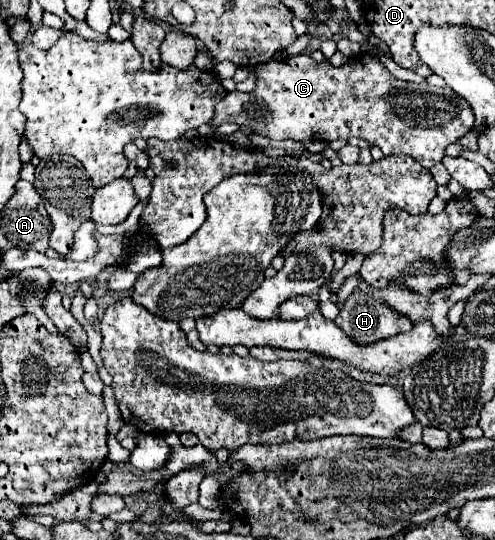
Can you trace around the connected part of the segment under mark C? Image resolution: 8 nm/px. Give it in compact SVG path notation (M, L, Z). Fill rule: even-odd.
M360 53L358 57L350 57L342 67L334 67L330 61L322 61L322 63L318 63L318 61L314 61L310 55L296 55L296 57L292 57L292 59L288 59L288 61L272 61L272 77L268 75L268 73L264 73L262 75L262 71L258 69L258 83L256 83L256 89L252 91L252 93L242 93L242 91L232 91L232 93L228 93L218 105L216 105L216 115L212 117L212 127L218 127L220 123L238 123L238 125L244 125L244 127L250 127L254 133L258 133L258 135L264 135L264 137L270 137L270 139L296 139L296 141L312 141L312 139L316 139L316 141L332 141L332 139L350 139L350 137L360 137L360 139L364 139L364 141L368 141L368 143L374 143L374 145L378 145L380 149L382 149L382 153L384 155L396 155L396 153L400 153L400 155L410 155L410 157L414 157L422 167L426 167L426 169L432 169L436 163L440 163L442 161L442 157L444 157L444 149L446 149L446 145L450 145L450 143L456 143L458 139L462 139L468 131L470 131L470 127L474 125L474 115L472 115L472 109L470 109L470 105L464 101L464 99L460 99L460 95L456 95L450 87L444 87L444 89L436 89L436 87L430 87L430 85L416 85L416 83L406 83L406 81L400 81L400 79L396 79L376 57L372 57L372 55L368 55L368 53Z

